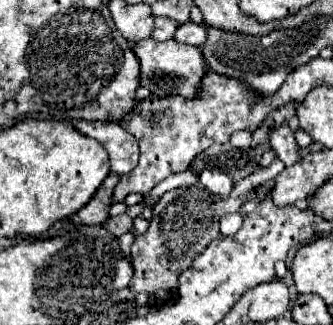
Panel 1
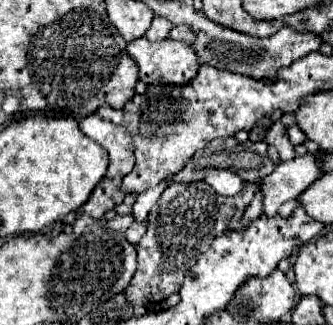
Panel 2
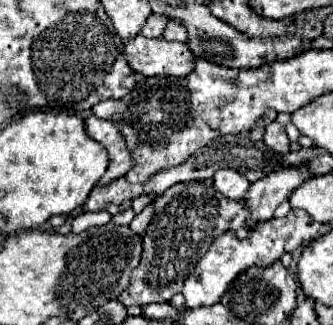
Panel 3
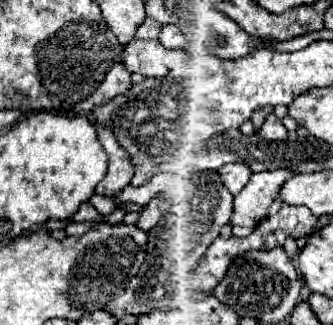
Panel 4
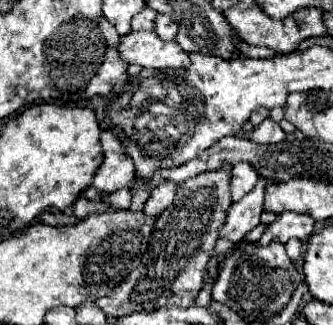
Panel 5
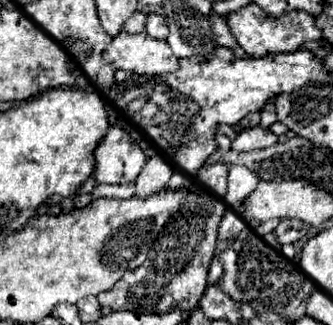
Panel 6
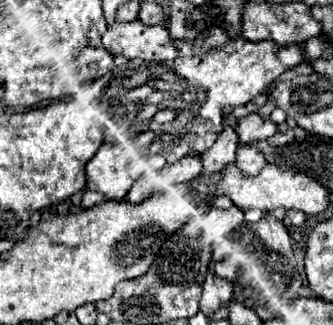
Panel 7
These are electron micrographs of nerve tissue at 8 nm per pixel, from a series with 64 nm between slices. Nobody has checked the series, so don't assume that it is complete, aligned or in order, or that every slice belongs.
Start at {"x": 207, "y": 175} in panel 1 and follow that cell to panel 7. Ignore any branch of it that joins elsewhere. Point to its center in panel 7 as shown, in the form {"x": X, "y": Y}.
{"x": 250, "y": 160}

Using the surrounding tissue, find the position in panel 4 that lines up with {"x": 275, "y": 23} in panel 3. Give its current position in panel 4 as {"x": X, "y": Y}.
{"x": 275, "y": 17}

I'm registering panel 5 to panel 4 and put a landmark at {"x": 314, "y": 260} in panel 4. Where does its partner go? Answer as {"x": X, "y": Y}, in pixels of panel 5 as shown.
{"x": 314, "y": 266}

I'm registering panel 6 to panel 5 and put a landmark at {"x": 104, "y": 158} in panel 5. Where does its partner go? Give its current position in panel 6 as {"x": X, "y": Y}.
{"x": 112, "y": 149}

